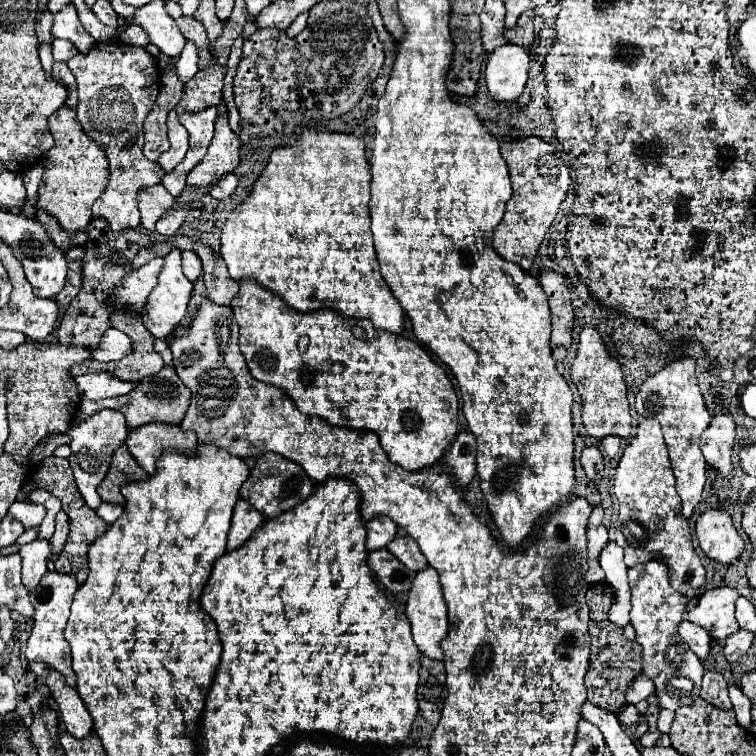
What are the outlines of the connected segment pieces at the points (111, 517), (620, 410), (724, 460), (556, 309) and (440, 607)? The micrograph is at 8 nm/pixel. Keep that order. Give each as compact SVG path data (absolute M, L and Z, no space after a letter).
M103 502L99 508L97 508L97 514L107 522L107 524L111 524L111 522L115 522L121 514L123 514L123 506L119 506L119 504L107 504L107 502Z
M593 328L581 330L577 358L571 368L571 380L583 398L581 418L589 436L597 440L605 436L631 438L631 414L629 414L629 402L627 402L627 390L625 390L621 366L619 362L615 362L615 358L611 358L599 332Z
M715 416L701 434L701 452L707 460L707 464L717 470L723 478L733 476L733 452L735 444L735 422L731 416Z
M549 268L541 270L539 284L549 298L551 318L553 318L553 334L551 334L551 348L557 346L571 346L571 330L573 330L573 306L569 298L569 288L565 278Z
M431 566L417 572L417 576L413 578L413 584L411 584L411 590L409 590L409 600L407 600L407 606L405 606L405 614L411 622L413 640L419 646L421 654L425 654L429 658L435 658L435 660L443 660L443 652L439 648L439 642L447 634L447 628L449 628L447 606L445 606L445 600L443 600L443 594L441 594L439 576Z

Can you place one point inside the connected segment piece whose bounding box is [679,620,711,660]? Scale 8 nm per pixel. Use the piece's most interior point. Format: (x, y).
(698, 640)

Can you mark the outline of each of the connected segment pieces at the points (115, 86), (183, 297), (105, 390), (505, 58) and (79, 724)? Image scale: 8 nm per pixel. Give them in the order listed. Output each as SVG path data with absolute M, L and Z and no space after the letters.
M121 40L99 42L89 54L77 54L67 62L77 80L77 122L95 140L109 160L109 184L93 204L93 218L105 218L113 232L137 228L141 224L137 196L143 188L155 186L167 174L157 162L143 156L143 124L159 94L159 66L145 48L129 46Z
M177 250L177 262L163 264L159 282L147 298L147 306L141 314L145 328L155 338L169 336L177 320L183 320L191 292L193 284L181 272L181 250Z
M85 374L75 378L79 392L87 400L101 400L111 396L121 396L130 392L137 383L121 382L117 378L111 378L111 374Z
M505 44L497 48L485 68L489 94L499 102L513 102L521 96L527 82L529 56L527 50L517 44Z
M35 662L35 664L29 664L29 668L51 690L55 702L59 704L59 712L61 712L61 718L67 726L67 732L73 738L87 738L91 734L93 722L91 722L91 716L87 712L83 700L79 698L77 690L71 688L65 682L65 678L57 670L53 670L51 666Z

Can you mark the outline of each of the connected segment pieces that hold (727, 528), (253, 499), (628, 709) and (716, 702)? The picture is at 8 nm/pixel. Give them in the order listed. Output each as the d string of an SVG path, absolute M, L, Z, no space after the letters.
M707 510L699 516L697 540L701 550L719 564L733 564L743 554L743 540L725 510Z
M263 454L257 458L249 478L241 486L241 498L249 500L265 518L277 518L279 514L291 510L293 506L301 504L305 498L313 494L313 480L305 474L301 466L295 462L279 456L279 454Z
M627 704L621 712L619 712L619 722L625 724L625 726L633 726L639 722L639 712L633 704Z
M707 672L701 684L701 698L717 708L731 710L731 700L727 696L727 682L719 672Z

